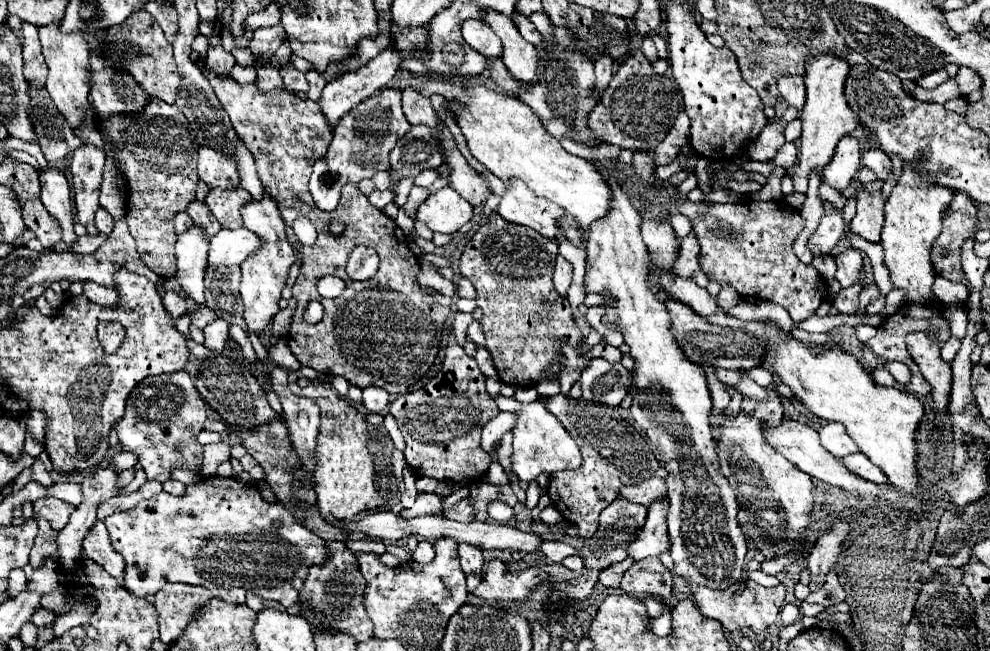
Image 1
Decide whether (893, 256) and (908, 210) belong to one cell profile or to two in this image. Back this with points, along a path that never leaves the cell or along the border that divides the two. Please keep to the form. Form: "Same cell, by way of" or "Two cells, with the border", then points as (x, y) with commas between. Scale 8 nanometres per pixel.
Same cell, by way of (902, 236)

